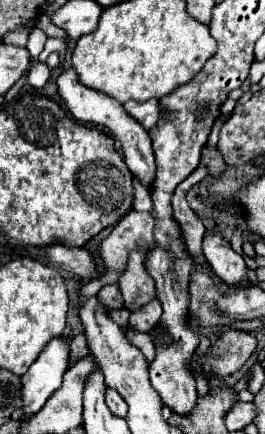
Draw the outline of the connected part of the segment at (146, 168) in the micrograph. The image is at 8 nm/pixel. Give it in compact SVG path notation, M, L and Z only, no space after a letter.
M65 67L63 73L57 77L57 91L59 91L61 99L67 103L67 109L71 111L71 115L77 121L103 125L103 127L107 127L121 141L125 163L127 163L129 171L133 175L137 175L147 189L151 189L149 185L153 183L153 175L155 175L155 157L153 157L153 147L151 147L149 135L147 135L147 131L137 121L133 121L133 117L129 117L125 113L121 103L117 103L113 97L109 97L105 93L97 93L97 91L85 87L85 85L81 85L81 81L79 81L79 77L77 77L73 67Z

